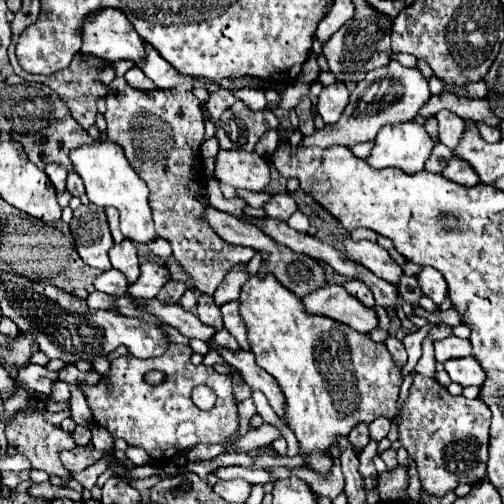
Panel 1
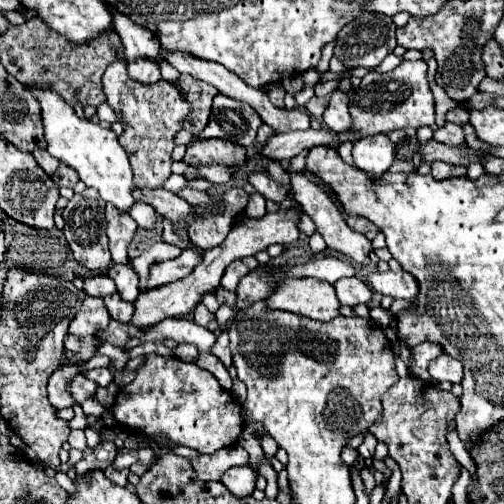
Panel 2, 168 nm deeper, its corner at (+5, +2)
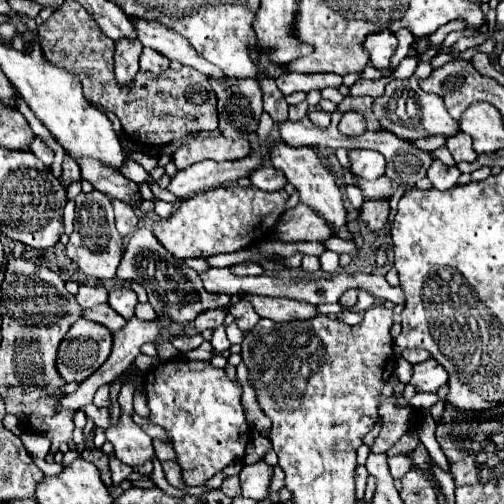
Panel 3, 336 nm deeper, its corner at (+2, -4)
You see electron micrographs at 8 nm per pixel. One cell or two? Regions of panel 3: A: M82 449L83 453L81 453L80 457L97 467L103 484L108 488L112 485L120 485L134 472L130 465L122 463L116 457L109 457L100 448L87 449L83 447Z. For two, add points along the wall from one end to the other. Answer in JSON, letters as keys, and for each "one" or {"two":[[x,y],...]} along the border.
{"A":{"two":[[109,457],[108,466],[111,480],[114,484]]}}

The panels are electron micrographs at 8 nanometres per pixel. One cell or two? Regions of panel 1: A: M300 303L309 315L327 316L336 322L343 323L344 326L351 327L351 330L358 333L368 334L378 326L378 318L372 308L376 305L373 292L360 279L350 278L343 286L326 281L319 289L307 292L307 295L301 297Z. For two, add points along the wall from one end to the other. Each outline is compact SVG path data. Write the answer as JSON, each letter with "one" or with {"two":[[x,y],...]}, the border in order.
{"A":{"two":[[343,286],[353,297],[371,308]]}}

